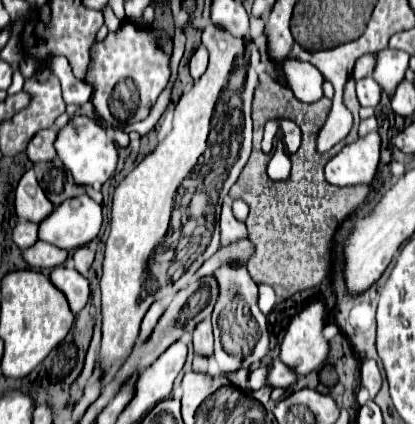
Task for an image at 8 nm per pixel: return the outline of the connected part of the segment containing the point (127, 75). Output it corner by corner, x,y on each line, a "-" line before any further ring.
124,20
116,32
110,32
102,42
94,42
90,48
90,64
84,82
94,88
92,104
96,112
108,122
128,126
148,116
150,106
170,80
172,54
162,50
162,40
170,40
162,28
140,28
138,24

